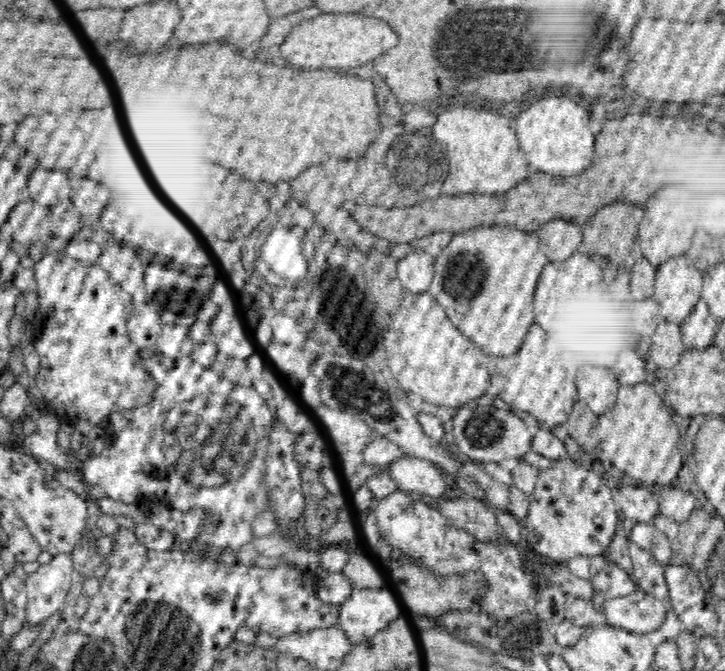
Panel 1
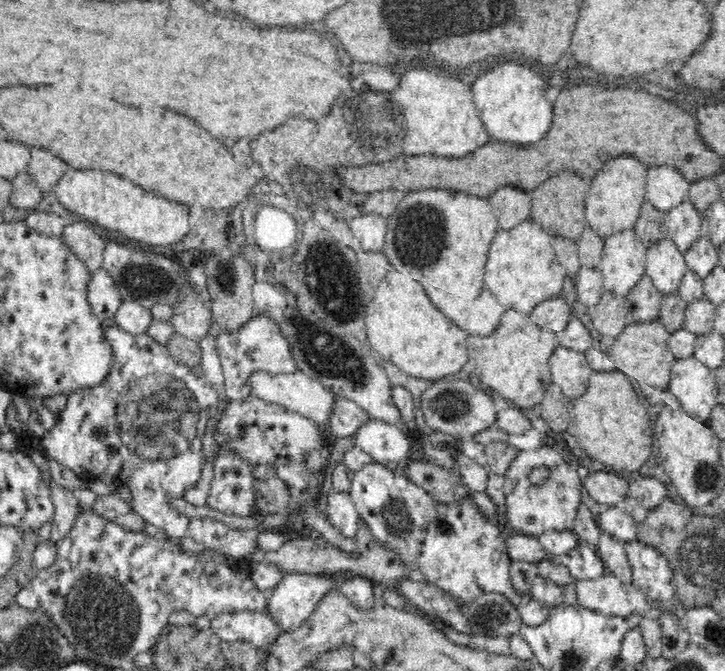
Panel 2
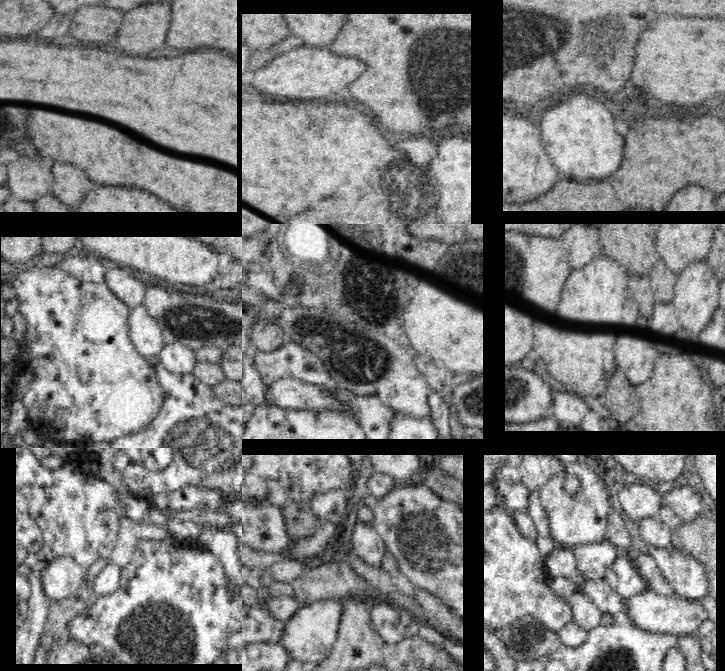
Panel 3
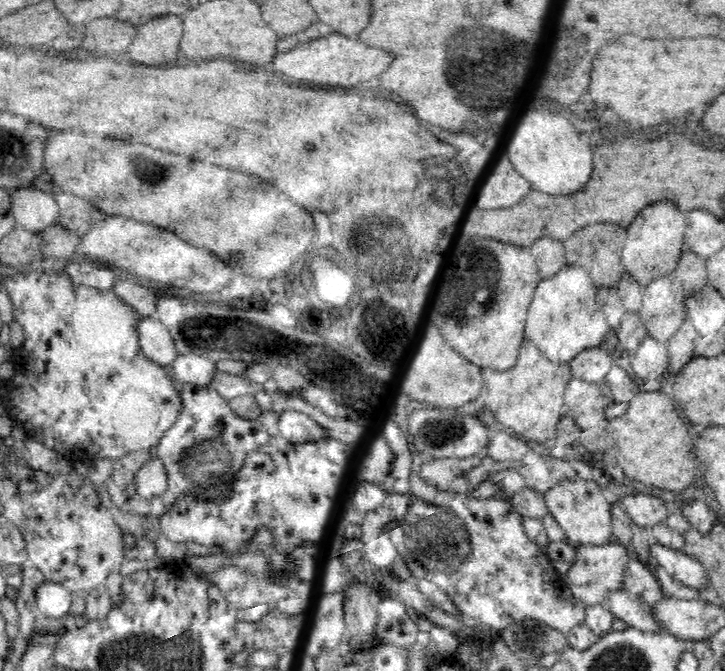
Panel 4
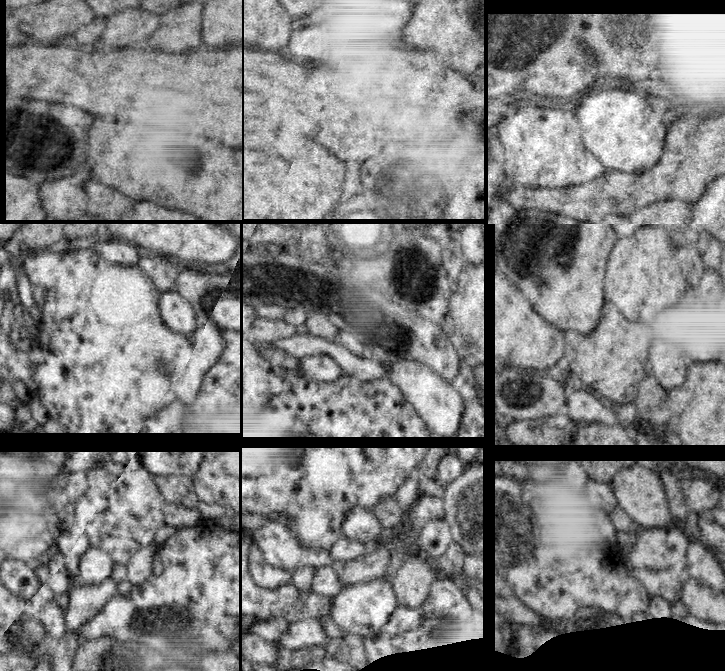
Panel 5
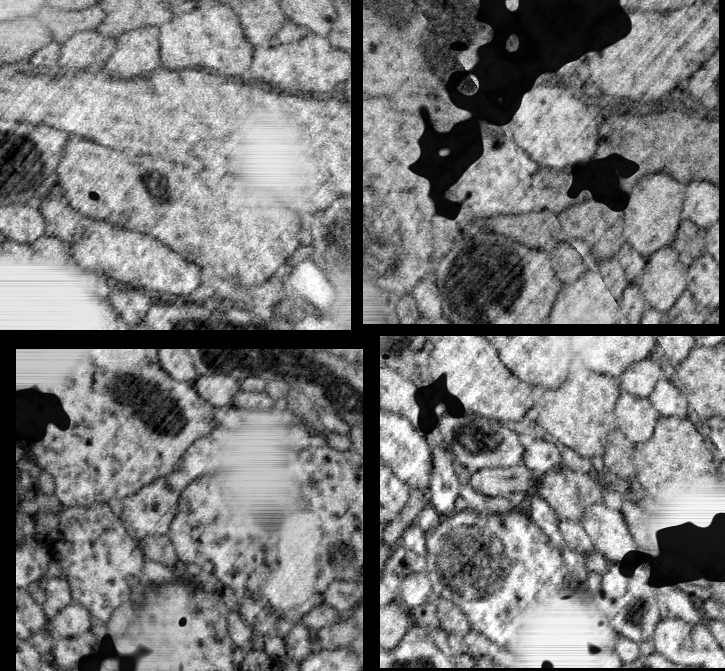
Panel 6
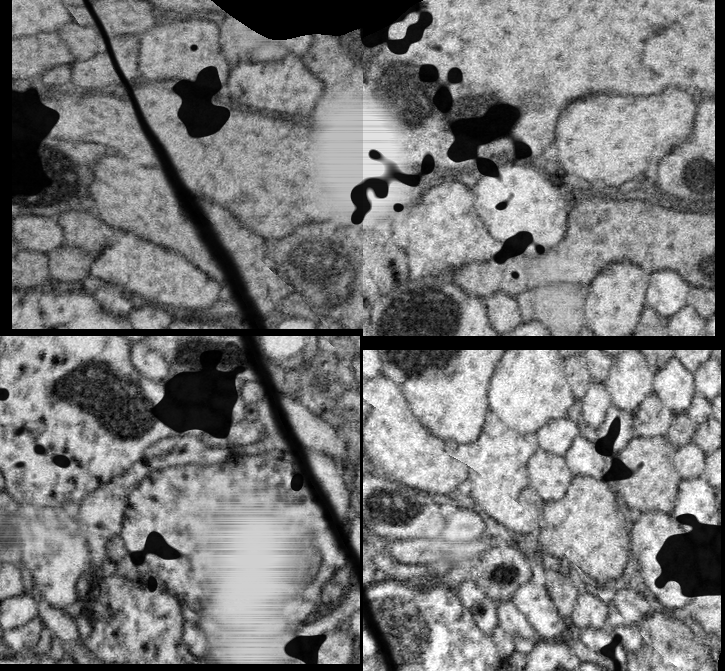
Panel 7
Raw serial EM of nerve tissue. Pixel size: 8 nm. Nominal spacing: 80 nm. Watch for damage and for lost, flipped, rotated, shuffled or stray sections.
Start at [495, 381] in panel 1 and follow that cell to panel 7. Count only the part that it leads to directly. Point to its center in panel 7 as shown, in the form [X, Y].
[493, 469]

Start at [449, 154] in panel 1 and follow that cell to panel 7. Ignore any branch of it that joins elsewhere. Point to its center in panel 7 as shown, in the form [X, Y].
[441, 230]

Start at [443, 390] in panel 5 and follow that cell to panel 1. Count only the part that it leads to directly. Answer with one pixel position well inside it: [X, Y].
[410, 474]

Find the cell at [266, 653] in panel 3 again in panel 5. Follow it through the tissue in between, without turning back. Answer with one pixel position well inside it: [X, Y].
[303, 635]

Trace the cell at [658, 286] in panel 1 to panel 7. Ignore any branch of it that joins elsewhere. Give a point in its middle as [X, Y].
[631, 382]

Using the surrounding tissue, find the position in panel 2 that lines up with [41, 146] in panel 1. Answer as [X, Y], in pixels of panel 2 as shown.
[2, 114]

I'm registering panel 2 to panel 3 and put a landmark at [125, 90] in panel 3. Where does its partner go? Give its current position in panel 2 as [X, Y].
[86, 38]

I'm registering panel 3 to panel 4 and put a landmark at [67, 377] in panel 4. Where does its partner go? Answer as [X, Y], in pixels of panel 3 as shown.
[64, 371]

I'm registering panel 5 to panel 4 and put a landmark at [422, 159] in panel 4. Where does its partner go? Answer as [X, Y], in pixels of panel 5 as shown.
[452, 103]

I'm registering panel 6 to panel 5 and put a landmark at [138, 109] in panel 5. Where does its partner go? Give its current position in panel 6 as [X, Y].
[100, 128]

